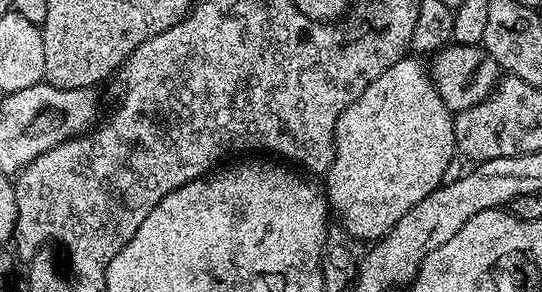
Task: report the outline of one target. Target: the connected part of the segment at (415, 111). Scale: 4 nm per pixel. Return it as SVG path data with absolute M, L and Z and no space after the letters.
M413 58L395 61L387 73L379 73L379 77L343 109L335 125L335 153L323 179L323 190L336 218L337 215L341 218L338 219L340 226L362 241L382 239L407 209L419 205L419 201L446 182L450 174L449 166L457 146L453 132L455 115L443 105L443 97L439 97L426 64Z

